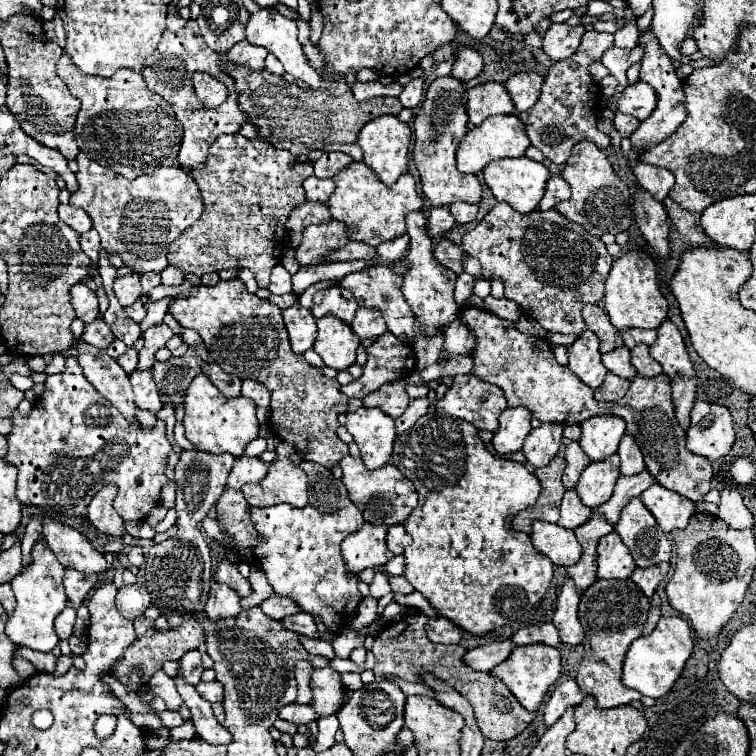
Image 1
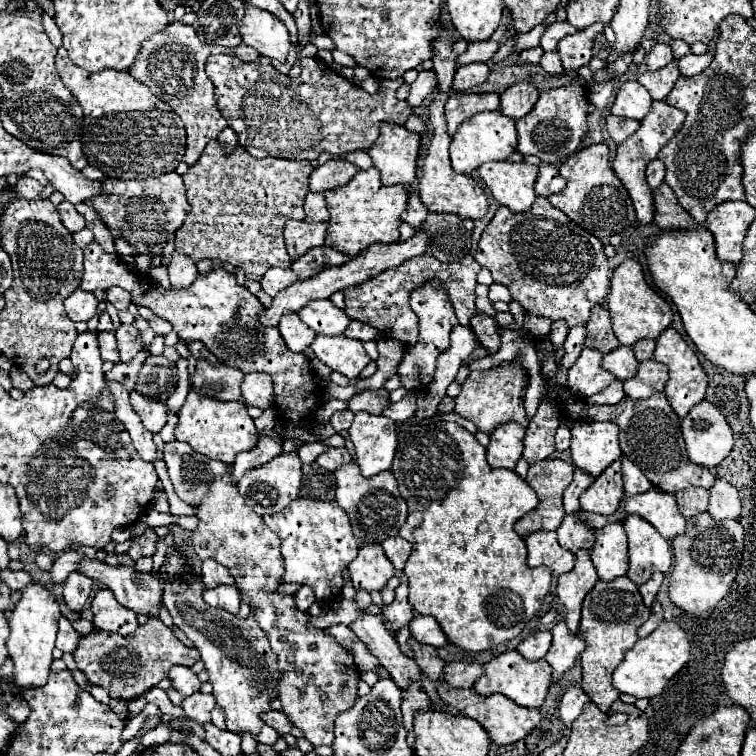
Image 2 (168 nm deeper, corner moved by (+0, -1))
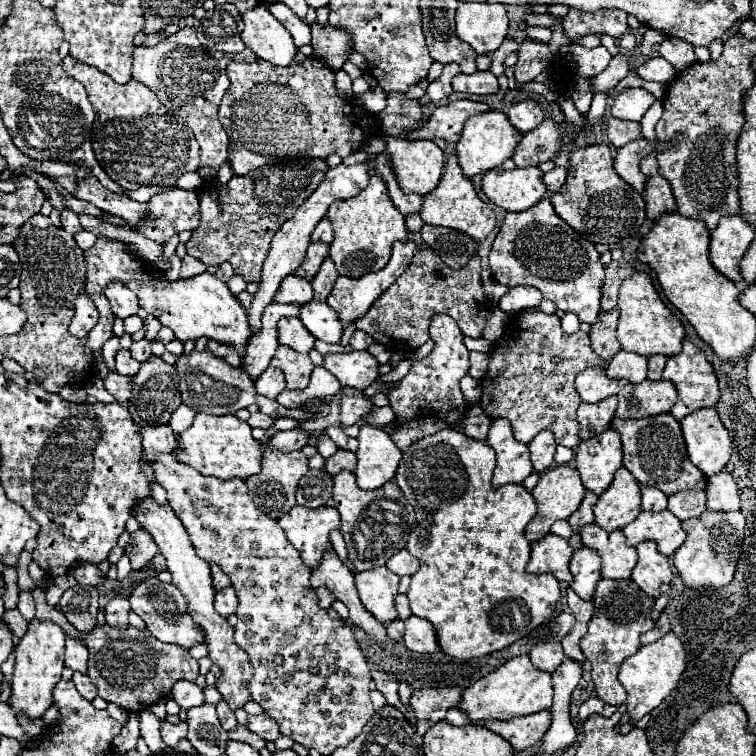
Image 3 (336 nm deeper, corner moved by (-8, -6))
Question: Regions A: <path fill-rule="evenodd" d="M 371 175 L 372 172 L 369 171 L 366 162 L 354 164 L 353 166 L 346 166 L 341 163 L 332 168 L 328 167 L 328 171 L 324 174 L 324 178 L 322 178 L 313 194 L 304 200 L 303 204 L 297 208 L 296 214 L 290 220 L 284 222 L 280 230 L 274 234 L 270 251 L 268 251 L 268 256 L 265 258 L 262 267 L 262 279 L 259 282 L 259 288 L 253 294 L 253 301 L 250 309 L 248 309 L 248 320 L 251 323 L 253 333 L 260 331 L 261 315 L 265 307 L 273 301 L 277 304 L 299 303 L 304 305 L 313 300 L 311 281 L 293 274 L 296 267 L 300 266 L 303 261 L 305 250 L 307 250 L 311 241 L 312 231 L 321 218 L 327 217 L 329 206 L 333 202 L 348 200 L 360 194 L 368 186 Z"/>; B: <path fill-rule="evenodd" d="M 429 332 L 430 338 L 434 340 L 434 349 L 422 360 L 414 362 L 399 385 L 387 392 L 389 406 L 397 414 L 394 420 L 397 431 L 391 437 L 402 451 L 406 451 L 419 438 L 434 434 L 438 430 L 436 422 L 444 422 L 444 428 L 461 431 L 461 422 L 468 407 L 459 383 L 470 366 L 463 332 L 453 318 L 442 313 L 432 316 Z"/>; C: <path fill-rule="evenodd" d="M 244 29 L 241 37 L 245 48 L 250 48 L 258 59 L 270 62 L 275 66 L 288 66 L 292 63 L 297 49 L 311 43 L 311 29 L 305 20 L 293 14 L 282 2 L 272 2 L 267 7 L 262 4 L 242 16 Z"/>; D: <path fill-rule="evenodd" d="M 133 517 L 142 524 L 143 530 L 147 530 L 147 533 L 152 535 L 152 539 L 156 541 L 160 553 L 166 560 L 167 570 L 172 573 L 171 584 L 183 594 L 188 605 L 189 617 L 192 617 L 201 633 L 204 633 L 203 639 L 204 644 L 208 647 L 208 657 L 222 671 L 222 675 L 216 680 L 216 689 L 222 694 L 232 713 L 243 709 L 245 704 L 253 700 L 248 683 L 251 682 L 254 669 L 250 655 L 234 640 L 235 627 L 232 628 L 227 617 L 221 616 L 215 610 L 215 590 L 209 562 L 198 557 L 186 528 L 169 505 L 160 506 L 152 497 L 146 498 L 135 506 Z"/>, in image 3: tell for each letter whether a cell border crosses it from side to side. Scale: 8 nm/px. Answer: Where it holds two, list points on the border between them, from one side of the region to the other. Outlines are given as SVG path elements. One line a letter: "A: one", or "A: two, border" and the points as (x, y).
A: two, border (292, 273), (286, 275), (279, 282), (273, 293), (273, 300)
B: one
C: two, border (267, 6), (267, 9), (291, 36), (296, 49)
D: one

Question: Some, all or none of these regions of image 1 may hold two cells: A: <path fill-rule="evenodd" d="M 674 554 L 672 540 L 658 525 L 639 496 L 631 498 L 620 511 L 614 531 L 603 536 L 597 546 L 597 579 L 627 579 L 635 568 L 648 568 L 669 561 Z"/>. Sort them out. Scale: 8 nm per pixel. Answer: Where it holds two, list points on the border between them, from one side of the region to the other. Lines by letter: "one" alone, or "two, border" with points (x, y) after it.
A: two, border (614, 531), (628, 550), (636, 567)

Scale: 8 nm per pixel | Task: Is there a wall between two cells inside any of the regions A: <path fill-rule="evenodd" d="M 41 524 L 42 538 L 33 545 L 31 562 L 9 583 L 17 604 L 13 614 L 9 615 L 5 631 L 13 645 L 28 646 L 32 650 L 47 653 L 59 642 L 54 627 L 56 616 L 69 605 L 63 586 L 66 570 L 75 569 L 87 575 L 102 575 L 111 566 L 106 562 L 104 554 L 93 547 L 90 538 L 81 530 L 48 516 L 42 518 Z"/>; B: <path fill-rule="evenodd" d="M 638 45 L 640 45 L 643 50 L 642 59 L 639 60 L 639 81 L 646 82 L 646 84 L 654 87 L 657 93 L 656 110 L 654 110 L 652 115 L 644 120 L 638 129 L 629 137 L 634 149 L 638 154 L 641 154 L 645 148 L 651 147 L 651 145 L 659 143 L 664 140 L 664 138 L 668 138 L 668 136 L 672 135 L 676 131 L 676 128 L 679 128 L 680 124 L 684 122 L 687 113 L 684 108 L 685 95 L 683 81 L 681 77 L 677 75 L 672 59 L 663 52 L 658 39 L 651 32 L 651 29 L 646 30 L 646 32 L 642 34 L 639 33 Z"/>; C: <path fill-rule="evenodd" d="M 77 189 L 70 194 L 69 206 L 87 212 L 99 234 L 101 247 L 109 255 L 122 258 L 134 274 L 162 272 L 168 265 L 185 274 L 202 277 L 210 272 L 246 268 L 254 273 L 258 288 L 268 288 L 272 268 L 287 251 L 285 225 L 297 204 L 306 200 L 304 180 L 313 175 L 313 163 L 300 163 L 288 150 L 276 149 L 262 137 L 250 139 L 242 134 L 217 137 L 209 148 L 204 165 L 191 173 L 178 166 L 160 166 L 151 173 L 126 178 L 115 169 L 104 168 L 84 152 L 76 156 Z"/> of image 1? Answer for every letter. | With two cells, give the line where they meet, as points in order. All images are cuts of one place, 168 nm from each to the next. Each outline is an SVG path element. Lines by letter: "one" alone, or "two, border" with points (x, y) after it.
A: two, border (42, 537), (53, 551), (55, 557), (66, 569)
B: one
C: two, border (191, 173), (199, 188), (203, 208), (198, 219), (167, 248), (166, 258), (169, 264)

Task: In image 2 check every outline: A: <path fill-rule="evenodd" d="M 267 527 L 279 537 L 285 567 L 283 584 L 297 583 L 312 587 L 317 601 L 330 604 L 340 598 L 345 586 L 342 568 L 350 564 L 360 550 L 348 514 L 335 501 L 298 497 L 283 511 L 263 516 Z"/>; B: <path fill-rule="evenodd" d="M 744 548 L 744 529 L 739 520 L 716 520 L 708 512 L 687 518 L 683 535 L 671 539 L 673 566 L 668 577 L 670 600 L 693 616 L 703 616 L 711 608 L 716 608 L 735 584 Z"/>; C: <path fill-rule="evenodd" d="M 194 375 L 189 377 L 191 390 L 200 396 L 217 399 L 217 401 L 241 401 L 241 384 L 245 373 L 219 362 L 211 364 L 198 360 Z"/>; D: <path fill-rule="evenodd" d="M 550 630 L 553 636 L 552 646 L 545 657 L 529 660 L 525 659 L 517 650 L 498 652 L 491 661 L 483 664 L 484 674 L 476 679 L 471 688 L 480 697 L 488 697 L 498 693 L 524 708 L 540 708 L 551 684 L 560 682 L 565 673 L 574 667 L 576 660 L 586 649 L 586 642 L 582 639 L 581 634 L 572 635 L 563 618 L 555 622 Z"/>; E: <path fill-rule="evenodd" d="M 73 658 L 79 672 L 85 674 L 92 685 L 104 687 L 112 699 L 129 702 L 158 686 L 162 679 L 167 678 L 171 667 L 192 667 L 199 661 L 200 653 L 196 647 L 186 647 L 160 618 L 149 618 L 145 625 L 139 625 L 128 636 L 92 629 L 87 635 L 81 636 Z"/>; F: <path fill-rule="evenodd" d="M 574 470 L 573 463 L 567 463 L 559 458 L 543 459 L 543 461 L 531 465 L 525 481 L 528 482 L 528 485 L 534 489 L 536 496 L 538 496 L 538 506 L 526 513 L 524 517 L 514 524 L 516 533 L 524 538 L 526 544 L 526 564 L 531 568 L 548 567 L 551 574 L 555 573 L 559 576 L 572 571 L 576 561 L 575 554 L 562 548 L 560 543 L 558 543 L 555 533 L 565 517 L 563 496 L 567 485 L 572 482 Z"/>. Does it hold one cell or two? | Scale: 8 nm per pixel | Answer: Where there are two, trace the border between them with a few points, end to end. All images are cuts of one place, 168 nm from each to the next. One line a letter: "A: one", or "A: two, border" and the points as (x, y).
A: one
B: one
C: one
D: two, border (542, 658), (551, 668), (551, 683)
E: one
F: two, border (554, 532), (552, 530), (535, 530), (524, 538)

